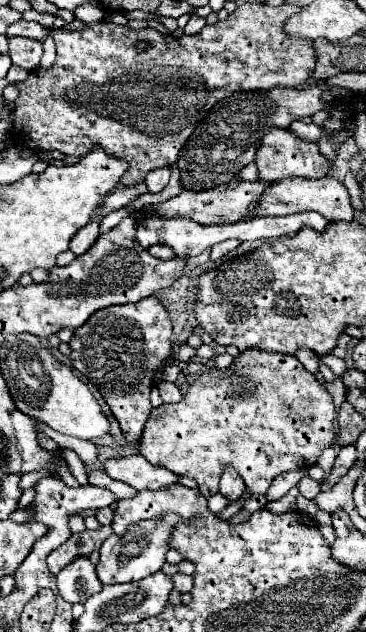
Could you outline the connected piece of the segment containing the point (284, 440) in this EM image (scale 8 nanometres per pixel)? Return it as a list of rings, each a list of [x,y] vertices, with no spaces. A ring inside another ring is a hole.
[[[250,348],[240,352],[230,368],[212,368],[210,372],[198,376],[178,404],[152,408],[142,430],[140,454],[152,464],[196,480],[200,494],[206,498],[218,492],[218,482],[226,464],[234,464],[240,472],[248,494],[264,494],[276,476],[316,464],[322,450],[330,448],[336,440],[334,418],[336,408],[332,396],[314,374],[302,368],[296,356]]]

